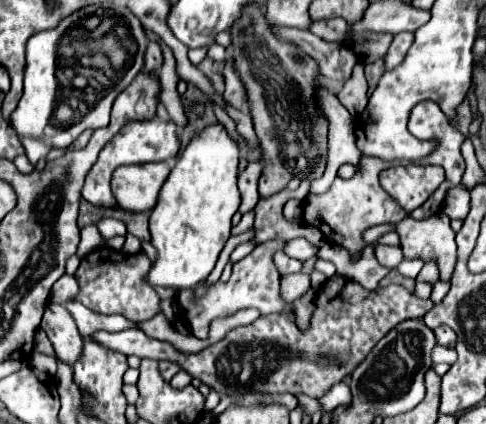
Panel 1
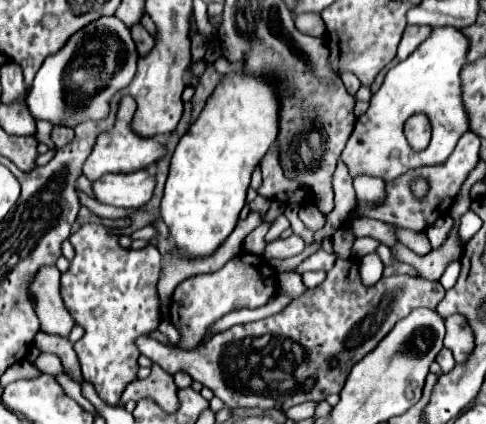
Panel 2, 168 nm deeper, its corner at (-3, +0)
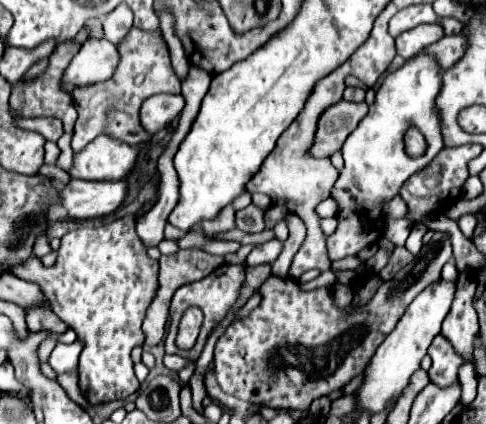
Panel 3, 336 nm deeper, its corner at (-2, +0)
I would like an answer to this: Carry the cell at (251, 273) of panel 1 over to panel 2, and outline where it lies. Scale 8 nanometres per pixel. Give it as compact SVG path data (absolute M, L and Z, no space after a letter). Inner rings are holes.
M242 252L236 258L232 258L218 272L200 274L200 276L192 276L184 280L174 290L172 302L170 302L170 322L180 332L180 342L176 346L184 350L196 348L206 336L206 330L216 320L220 320L232 310L264 306L274 294L276 294L276 276L272 268L268 266L266 260L248 252Z

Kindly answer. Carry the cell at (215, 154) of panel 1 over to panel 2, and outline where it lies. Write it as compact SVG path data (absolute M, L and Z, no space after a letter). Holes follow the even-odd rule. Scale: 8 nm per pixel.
M240 72L224 76L214 88L212 96L206 100L206 106L202 108L196 122L180 138L170 160L170 174L166 180L160 214L170 228L170 242L178 254L184 258L204 258L228 238L238 222L240 210L246 204L252 172L268 148L276 142L276 132L276 92L272 92L264 80L252 80L252 76L240 76Z

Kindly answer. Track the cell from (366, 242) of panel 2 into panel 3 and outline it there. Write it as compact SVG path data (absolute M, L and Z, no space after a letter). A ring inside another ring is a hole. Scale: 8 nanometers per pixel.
M419 52L399 70L387 74L383 84L379 86L375 102L369 106L367 116L359 122L355 132L349 134L341 148L345 168L341 170L331 190L331 196L339 202L339 228L327 238L327 250L331 254L331 260L355 256L365 246L375 244L383 236L385 228L385 218L381 218L381 202L397 196L401 184L415 172L423 170L443 150L441 114L435 106L441 86L441 66L431 52ZM407 124L417 126L427 138L427 152L417 160L405 154L403 134L407 130Z

